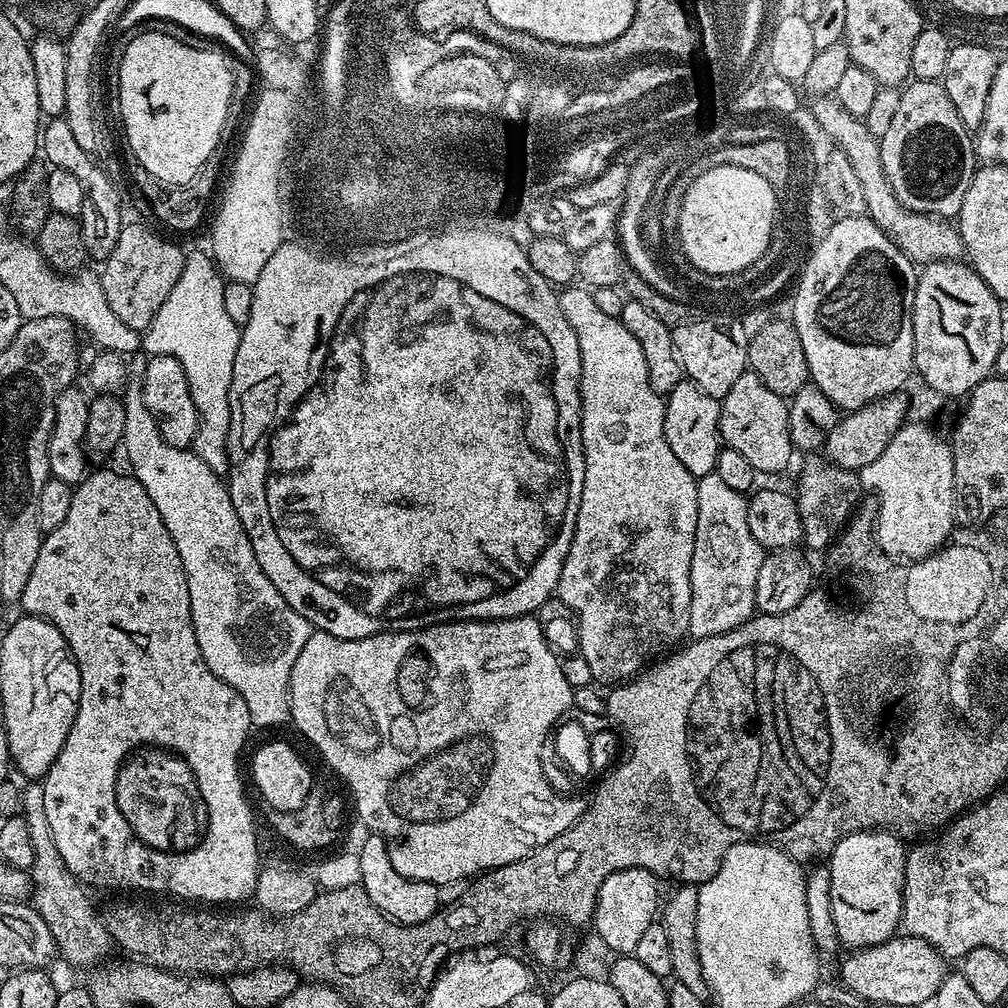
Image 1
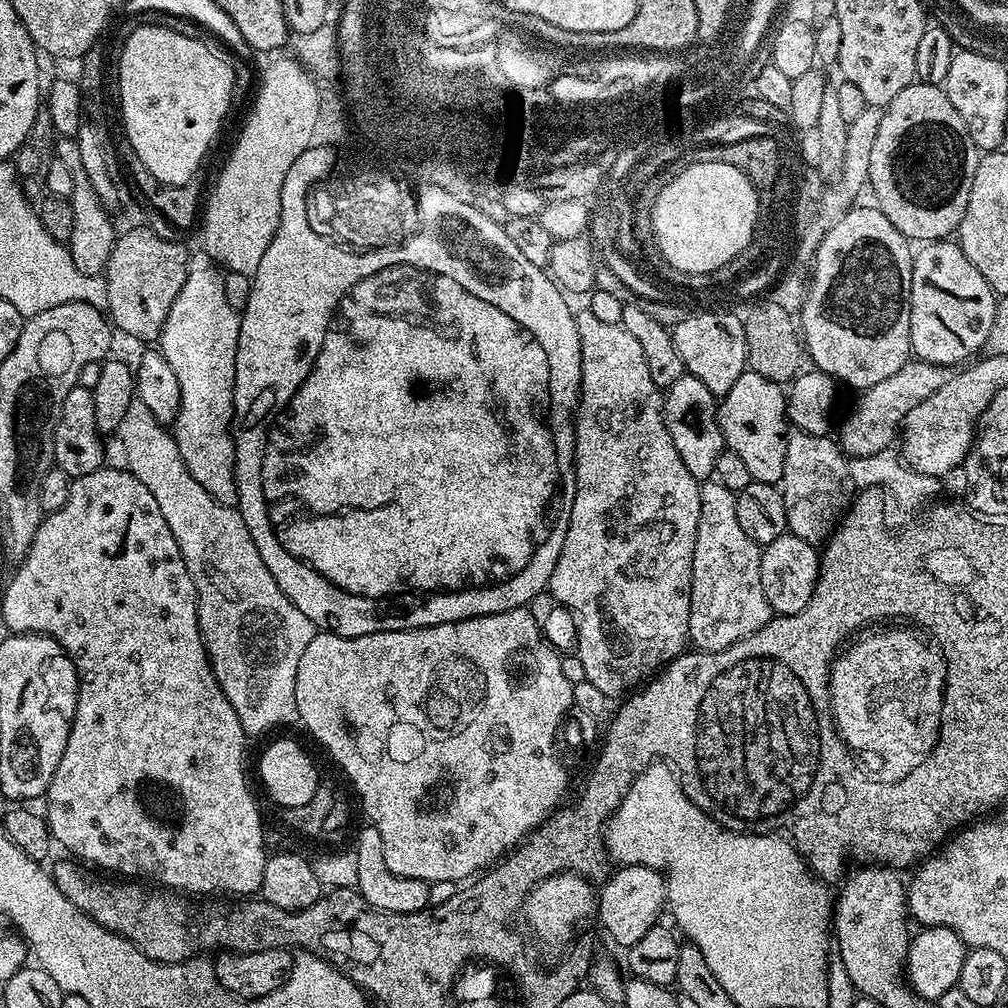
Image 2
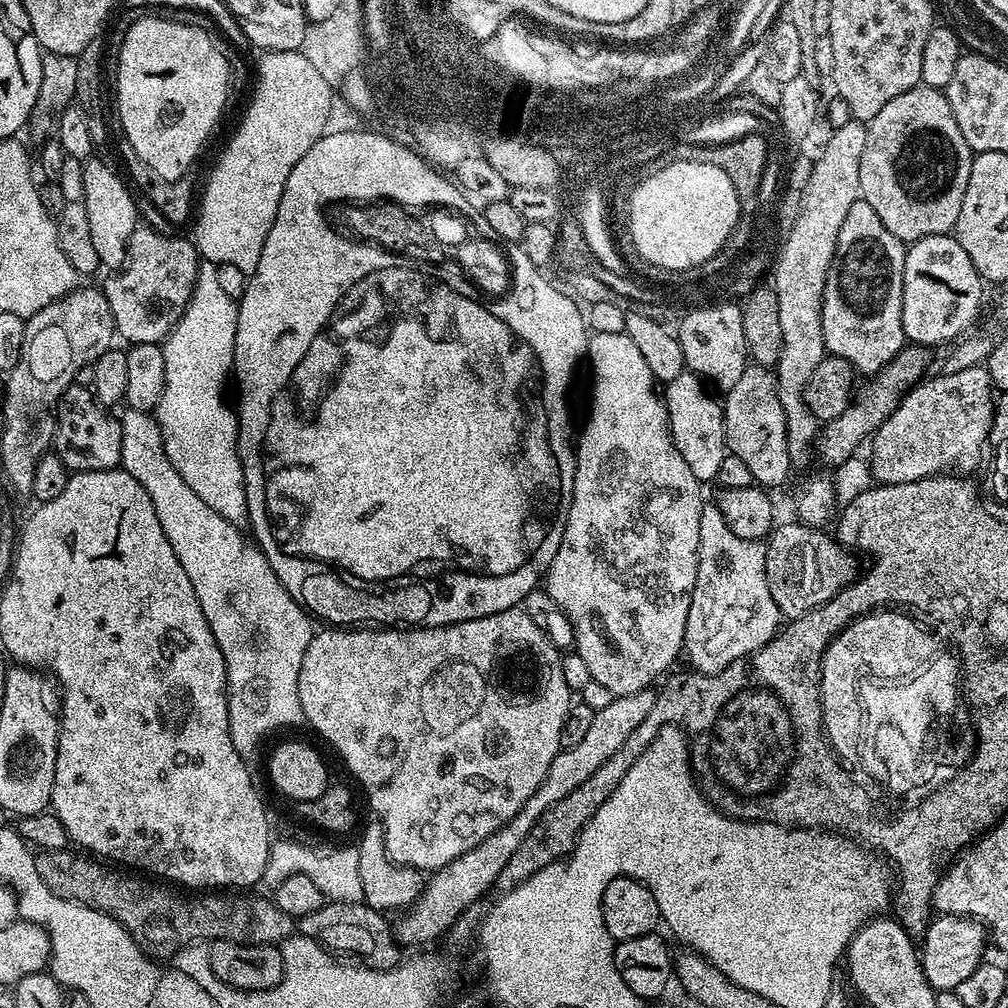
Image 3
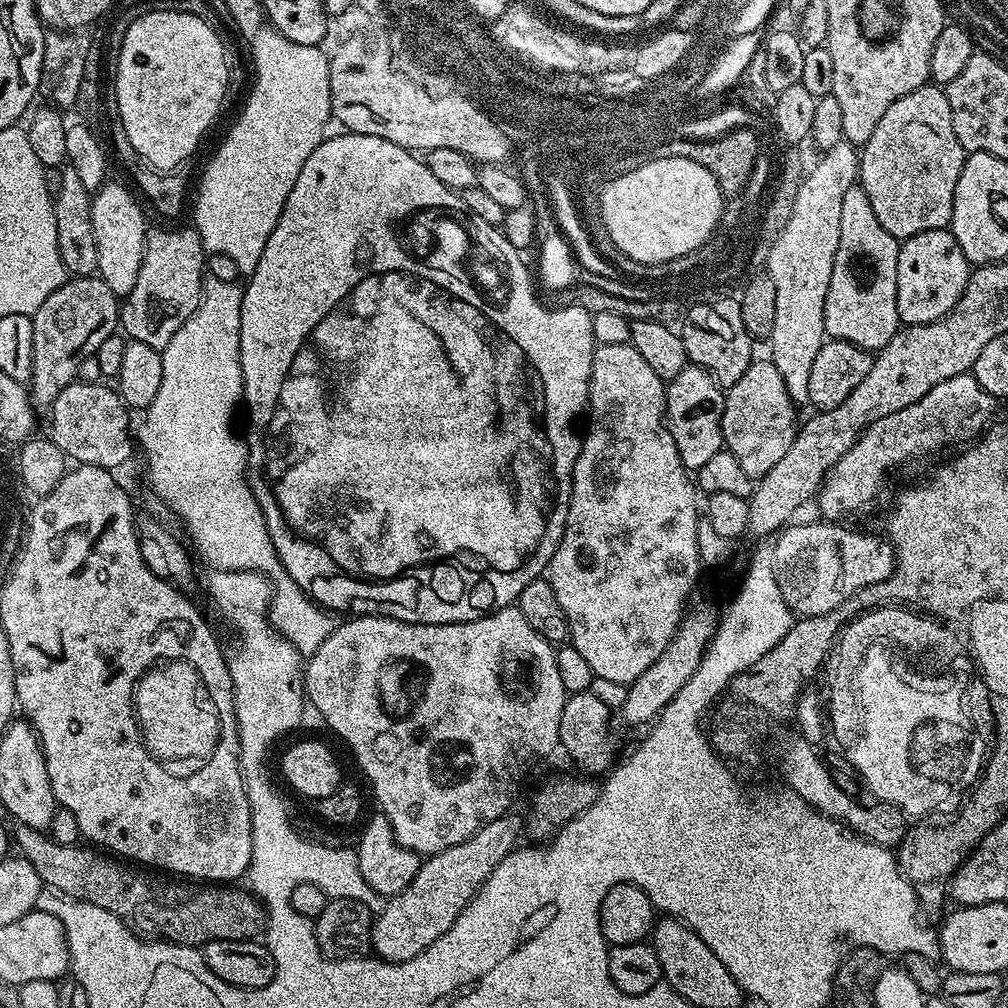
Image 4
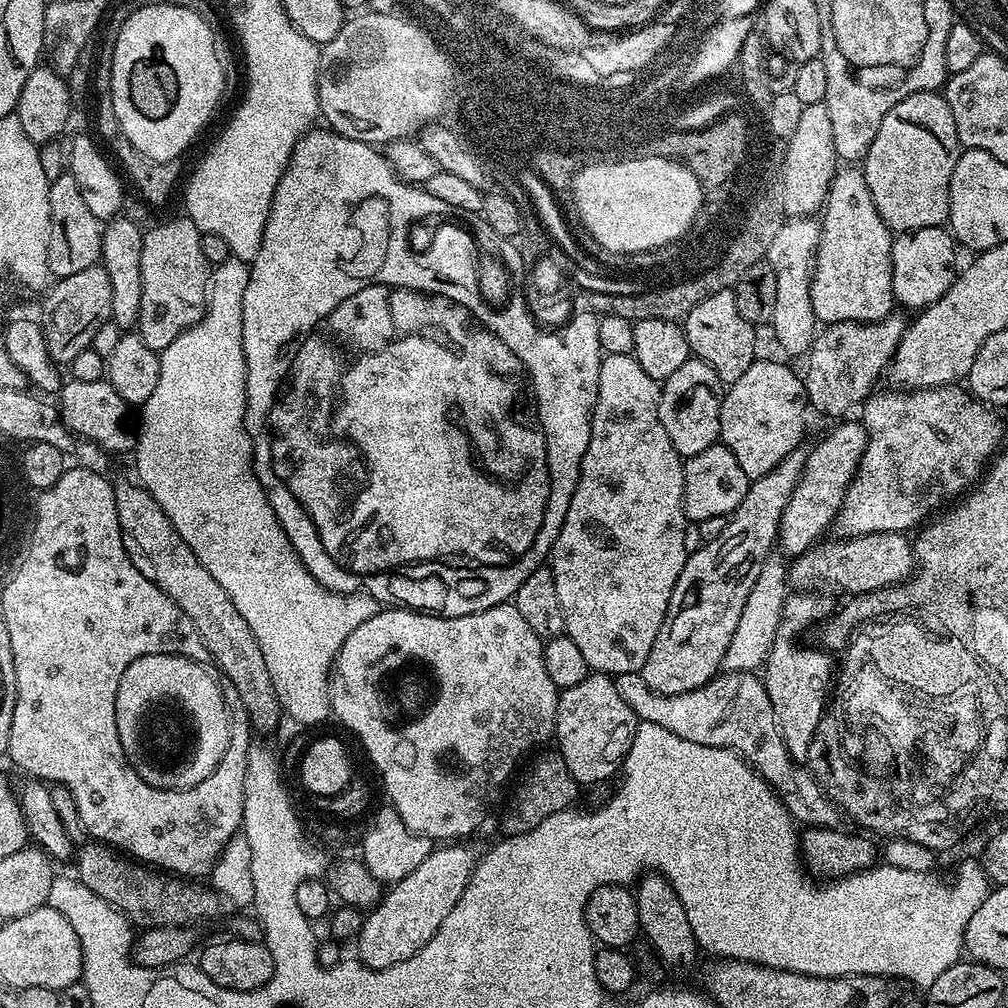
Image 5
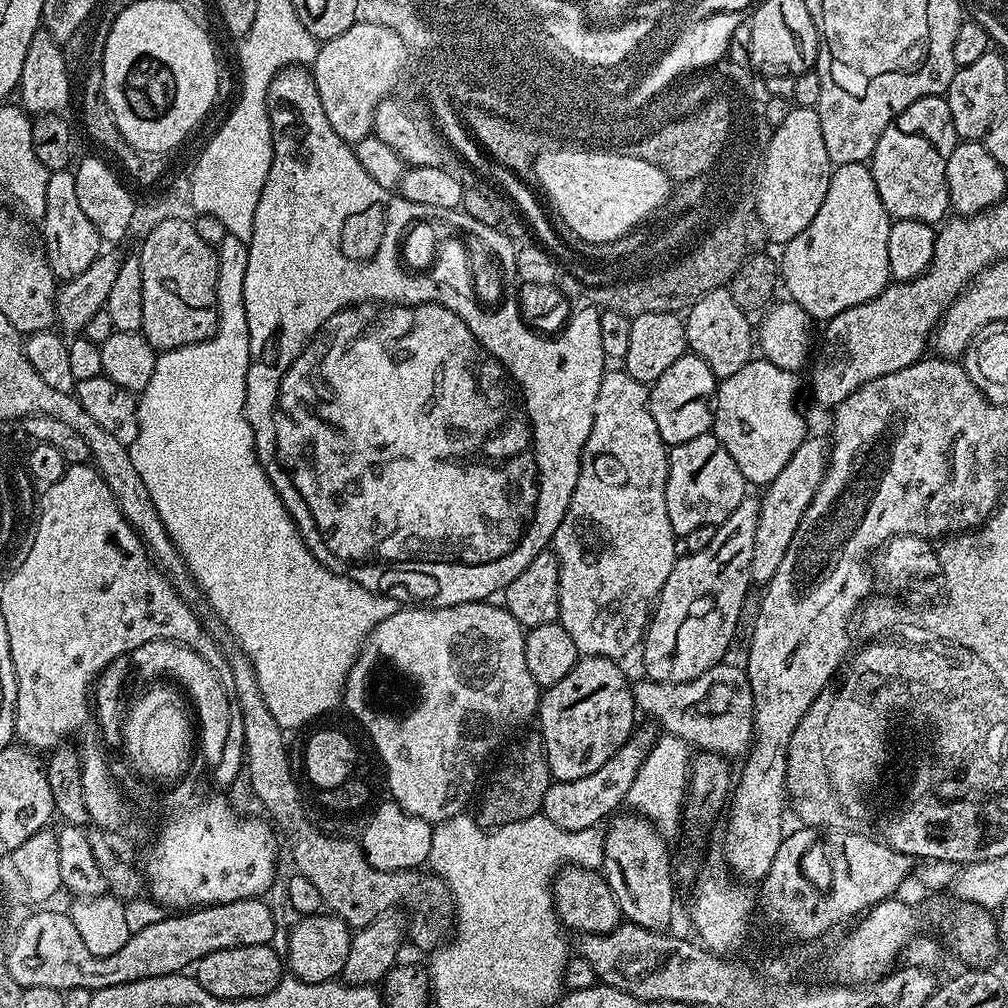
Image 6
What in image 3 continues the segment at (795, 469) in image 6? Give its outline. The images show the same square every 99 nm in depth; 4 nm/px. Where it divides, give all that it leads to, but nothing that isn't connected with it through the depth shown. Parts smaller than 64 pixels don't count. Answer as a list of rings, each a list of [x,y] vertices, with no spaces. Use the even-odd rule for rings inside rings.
[[[987,367],[958,370],[958,374],[936,374],[933,380],[925,378],[915,388],[904,393],[890,418],[871,435],[870,471],[880,484],[918,482],[922,478],[947,473],[955,469],[952,468],[955,464],[970,459],[972,448],[980,448],[984,443],[989,443],[995,413],[994,385]]]

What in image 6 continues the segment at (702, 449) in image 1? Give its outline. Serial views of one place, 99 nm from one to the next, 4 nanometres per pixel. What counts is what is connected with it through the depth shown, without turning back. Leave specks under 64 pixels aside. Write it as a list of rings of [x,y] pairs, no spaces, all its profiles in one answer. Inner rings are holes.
[[[686,354],[673,362],[662,378],[658,378],[648,390],[650,414],[654,414],[654,426],[658,426],[658,434],[662,434],[662,442],[666,445],[690,442],[690,438],[698,438],[702,434],[712,432],[714,401],[718,381],[715,374],[702,362],[702,358]]]

